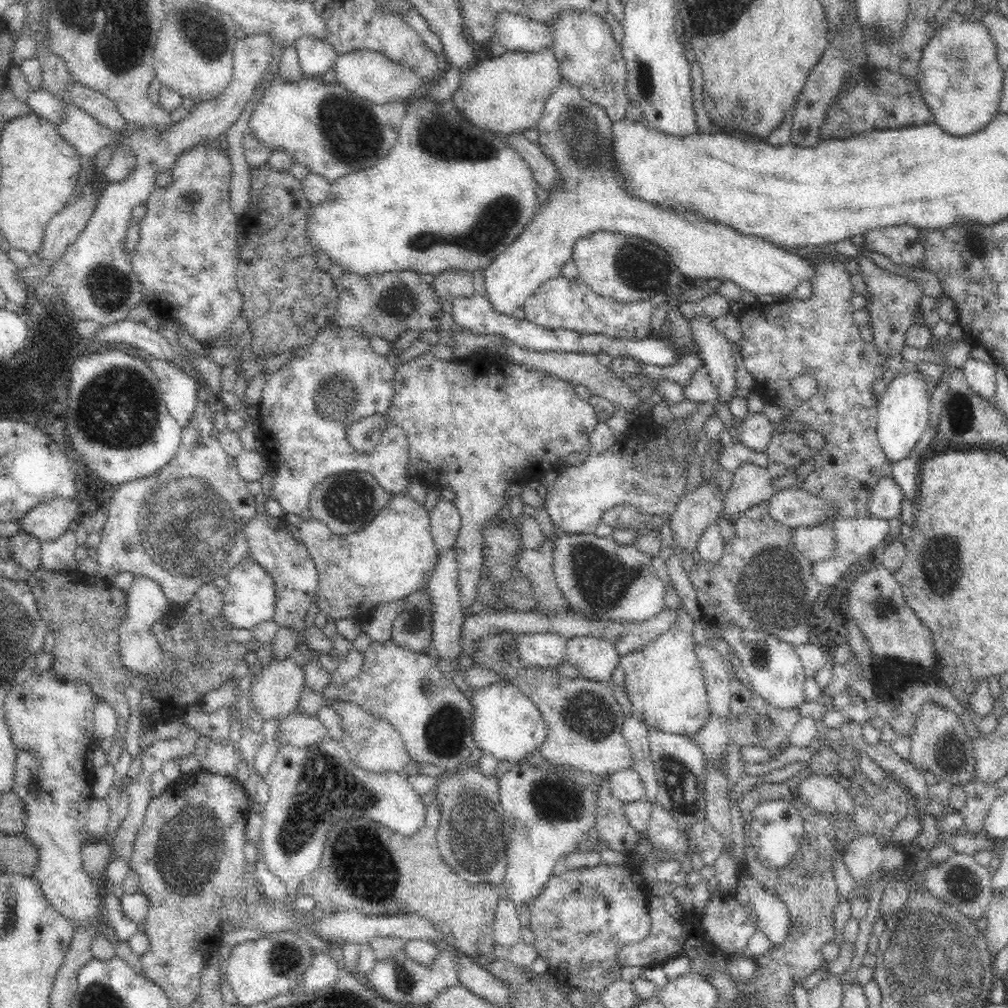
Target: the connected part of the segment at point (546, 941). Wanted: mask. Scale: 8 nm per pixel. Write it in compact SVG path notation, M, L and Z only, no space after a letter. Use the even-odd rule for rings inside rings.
M630 862L625 864L616 864L616 866L608 866L601 864L594 869L586 870L584 869L574 869L565 873L564 875L556 878L554 876L547 884L544 889L540 891L538 896L531 898L528 902L525 902L527 909L530 913L530 925L529 928L533 932L534 944L532 945L538 959L544 960L547 964L548 974L553 975L553 980L560 986L566 986L570 989L579 990L580 992L592 992L592 994L597 994L600 996L602 992L608 990L610 984L614 982L620 982L622 980L621 967L617 963L618 954L629 945L639 944L640 942L644 943L646 939L650 936L650 915L648 915L648 901L650 900L649 884L643 879L642 874L634 867Z

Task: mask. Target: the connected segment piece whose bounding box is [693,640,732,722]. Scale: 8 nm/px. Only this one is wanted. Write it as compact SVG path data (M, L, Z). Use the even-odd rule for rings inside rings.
M694 640L693 652L696 653L701 664L712 714L728 722L728 716L730 715L730 682L732 680L728 677L730 665L708 642L702 643Z

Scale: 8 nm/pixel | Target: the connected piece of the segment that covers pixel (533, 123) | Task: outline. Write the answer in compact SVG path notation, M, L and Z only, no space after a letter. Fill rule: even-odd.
M542 47L530 52L505 52L492 59L486 59L461 74L460 86L452 100L458 109L475 125L484 130L496 133L523 133L538 127L540 116L550 96L562 84L564 75L560 69L560 61L552 47Z

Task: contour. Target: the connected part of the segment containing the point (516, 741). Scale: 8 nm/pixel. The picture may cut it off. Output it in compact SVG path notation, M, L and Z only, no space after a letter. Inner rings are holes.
M510 684L486 686L470 694L474 713L474 743L478 753L491 754L498 762L526 763L532 756L541 756L542 746L548 740L548 723L536 703L518 687Z

